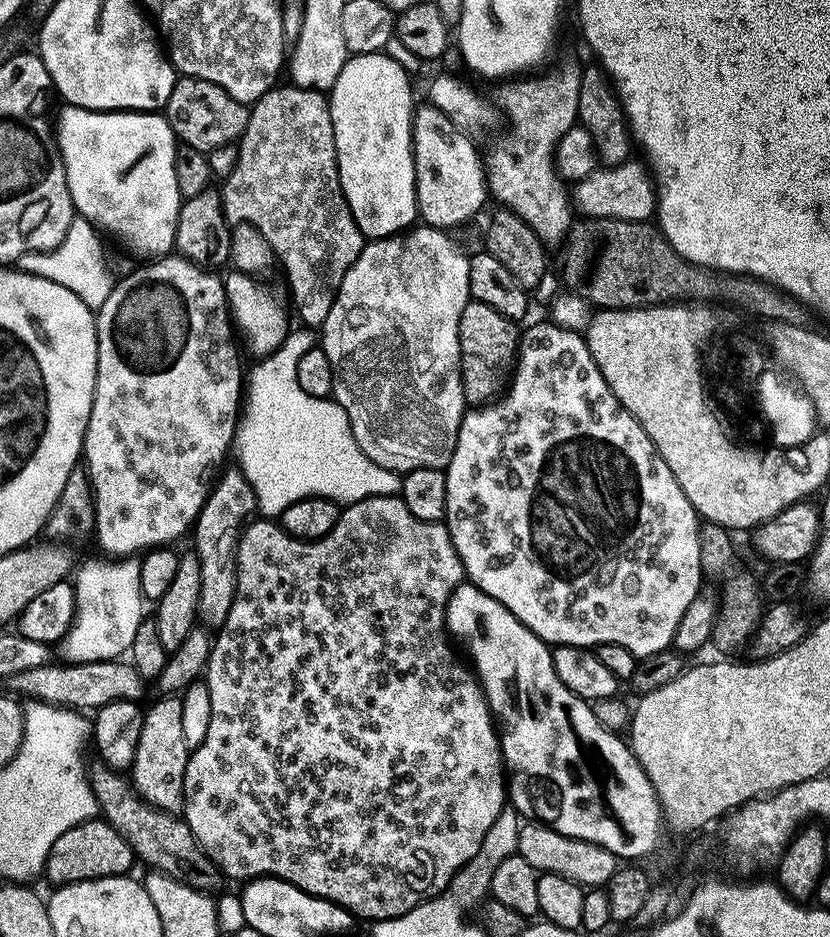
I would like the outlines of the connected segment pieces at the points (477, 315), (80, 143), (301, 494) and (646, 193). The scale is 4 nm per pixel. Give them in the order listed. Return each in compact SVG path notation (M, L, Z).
M485 304L466 306L460 323L460 354L464 373L464 399L472 406L487 406L509 387L520 359L522 332L517 321L508 320Z
M71 106L61 107L60 124L55 125L54 131L58 137L60 153L66 166L68 175L68 185L70 194L73 196L75 211L81 217L95 225L97 229L105 228L108 232L113 232L124 244L129 244L140 256L152 256L148 258L164 258L176 247L176 231L180 221L180 210L182 201L178 190L178 174L176 173L176 154L178 151L178 141L176 131L170 127L167 119L160 114L145 114L142 112L87 112L85 108L74 108Z
M301 330L302 332L293 331L287 338L280 351L271 358L264 358L259 361L260 364L253 370L252 374L246 380L246 399L242 404L242 415L238 421L238 431L234 441L234 452L240 455L239 471L244 473L245 479L248 480L253 492L256 495L258 512L264 518L279 518L286 510L290 510L290 506L294 506L294 502L302 502L303 500L333 500L334 503L341 506L357 504L363 500L369 500L371 496L374 498L382 498L383 496L400 496L402 492L402 480L397 473L386 470L382 466L378 466L370 458L366 458L366 454L358 446L358 442L354 438L354 430L350 426L350 418L346 414L346 410L342 410L342 406L336 403L335 399L329 398L310 398L310 394L306 394L306 390L302 390L302 386L298 386L298 362L302 362L302 357L309 352L310 349L317 347L316 340L311 331Z
M632 163L597 170L575 185L574 204L581 217L589 220L624 220L626 223L645 223L653 219L658 208L658 189L649 169L643 163Z

